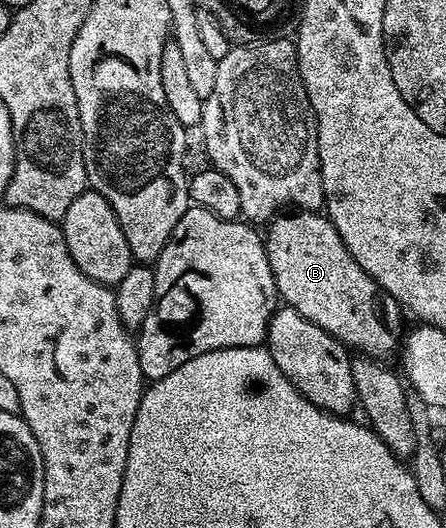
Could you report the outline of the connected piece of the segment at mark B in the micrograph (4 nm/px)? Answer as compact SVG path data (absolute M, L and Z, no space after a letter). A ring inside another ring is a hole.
M311 210L282 212L268 223L267 229L269 231L264 231L263 234L265 255L271 264L271 276L275 276L277 293L284 305L299 312L299 316L311 320L311 324L319 324L323 332L327 332L358 355L370 360L385 360L381 358L398 353L399 343L403 338L402 307L381 289L381 285L371 275L363 272L363 268L359 268L355 256L347 252L339 232L324 213Z

